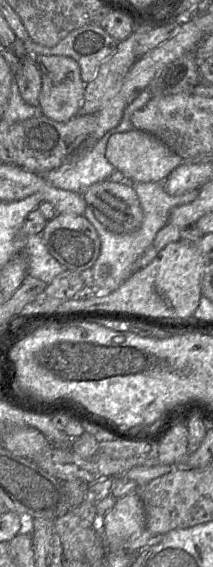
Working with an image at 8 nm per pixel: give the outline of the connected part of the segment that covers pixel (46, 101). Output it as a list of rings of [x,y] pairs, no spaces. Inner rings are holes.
[[[33,55],[33,59],[42,76],[38,104],[41,113],[57,122],[65,122],[78,115],[86,87],[78,62],[60,55]]]

